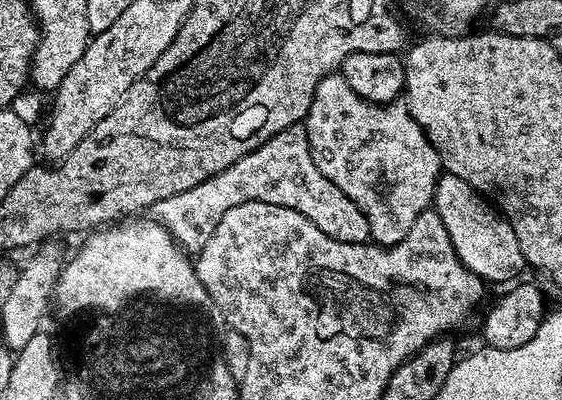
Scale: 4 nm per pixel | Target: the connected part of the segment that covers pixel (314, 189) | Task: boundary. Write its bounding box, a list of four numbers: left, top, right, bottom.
[153,125,369,253]

